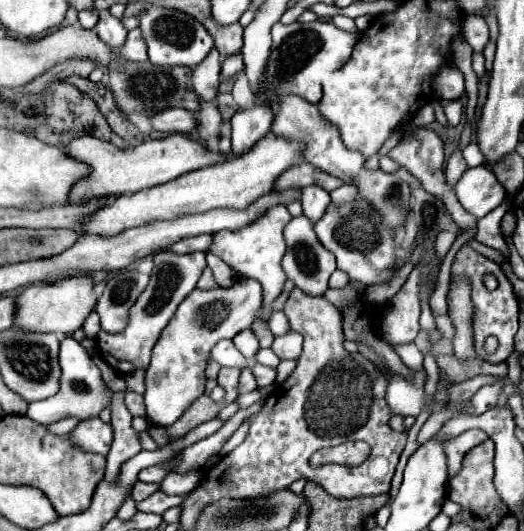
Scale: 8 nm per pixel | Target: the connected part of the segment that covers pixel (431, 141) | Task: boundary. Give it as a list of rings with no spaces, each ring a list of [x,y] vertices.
[[[417,128],[409,138],[401,140],[395,148],[389,150],[389,158],[393,158],[399,166],[407,168],[421,182],[421,186],[429,194],[441,198],[445,202],[447,212],[453,216],[453,220],[455,220],[455,224],[459,228],[465,230],[465,228],[473,228],[477,224],[477,220],[467,210],[463,210],[463,206],[459,204],[455,192],[445,184],[445,174],[443,174],[443,162],[445,162],[445,158],[443,158],[443,140],[437,136],[437,132],[433,132],[429,128]]]

